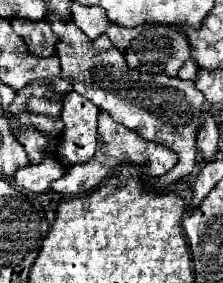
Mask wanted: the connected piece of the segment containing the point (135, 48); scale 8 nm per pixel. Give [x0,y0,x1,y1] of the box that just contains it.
[105,24,191,76]

